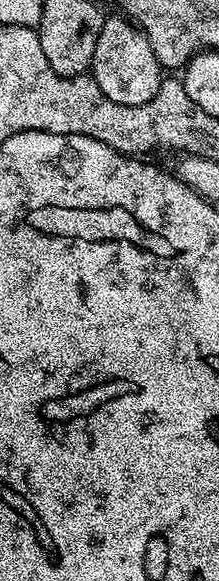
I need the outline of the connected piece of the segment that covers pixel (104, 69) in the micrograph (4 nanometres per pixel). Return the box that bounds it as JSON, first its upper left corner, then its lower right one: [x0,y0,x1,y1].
[90,16,164,105]

